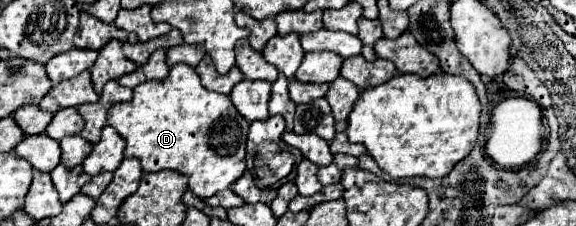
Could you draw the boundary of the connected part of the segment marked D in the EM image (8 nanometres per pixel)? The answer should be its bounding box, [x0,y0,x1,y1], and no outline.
[107,64,249,200]

